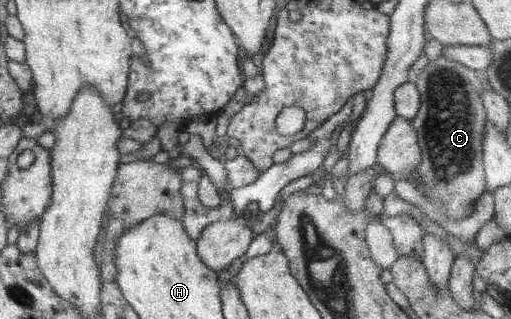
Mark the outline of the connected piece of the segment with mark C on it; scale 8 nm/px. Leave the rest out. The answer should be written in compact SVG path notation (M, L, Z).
M443 54L435 62L429 62L418 76L414 76L414 83L420 93L421 102L417 116L411 120L411 124L416 130L422 156L420 165L416 169L420 176L415 179L414 185L418 191L420 186L425 189L425 196L440 213L446 215L446 219L465 219L474 211L474 205L480 195L484 192L490 192L487 189L483 166L481 141L487 122L487 113L481 97L482 93L494 92L494 90L492 90L492 86L486 80L483 72L460 65L457 61L445 57Z

